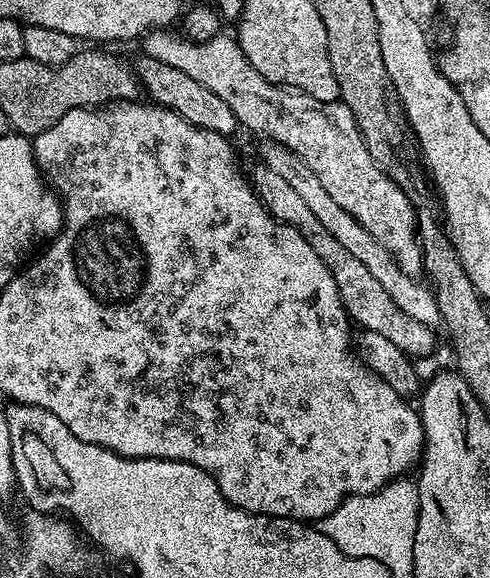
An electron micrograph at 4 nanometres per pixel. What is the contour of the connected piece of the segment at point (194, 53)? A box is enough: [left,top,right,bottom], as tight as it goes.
[142,29,423,278]

